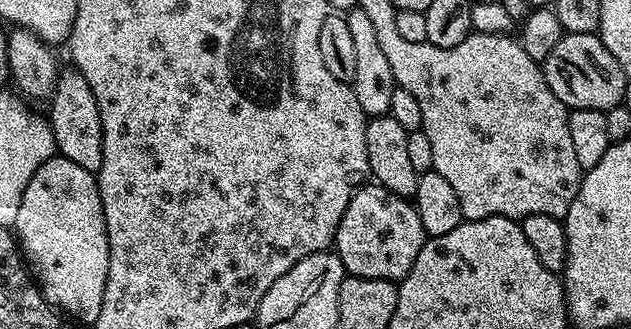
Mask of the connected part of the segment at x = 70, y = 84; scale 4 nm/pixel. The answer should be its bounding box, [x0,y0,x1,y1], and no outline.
[49,67,103,174]

